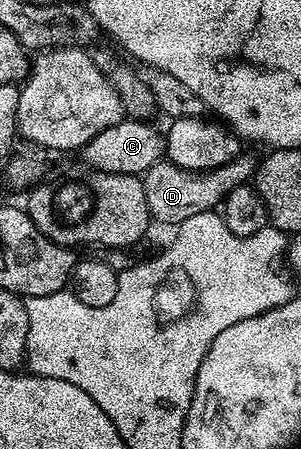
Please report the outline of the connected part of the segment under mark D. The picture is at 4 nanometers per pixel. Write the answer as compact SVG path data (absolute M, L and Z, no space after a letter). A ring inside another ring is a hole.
M249 151L234 157L218 169L206 169L203 173L193 173L189 169L181 169L167 159L156 161L143 175L143 191L147 195L147 211L154 222L176 227L183 224L191 215L199 215L216 210L224 202L225 197L235 187L254 180L259 161Z

